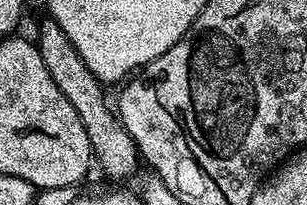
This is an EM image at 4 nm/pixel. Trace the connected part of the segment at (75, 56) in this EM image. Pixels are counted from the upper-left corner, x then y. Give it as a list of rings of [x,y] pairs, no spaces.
[[[44,18],[40,24],[40,33],[34,36],[35,43],[42,54],[42,62],[46,70],[50,70],[50,78],[58,85],[58,90],[66,94],[66,102],[78,110],[78,118],[82,118],[82,126],[86,126],[86,134],[92,143],[92,155],[95,163],[108,176],[128,176],[141,163],[142,157],[136,151],[134,138],[124,129],[115,111],[108,109],[108,100],[104,97],[105,85],[88,69],[86,62],[82,62],[82,54],[74,50],[74,42],[66,38],[62,26],[50,18]]]

